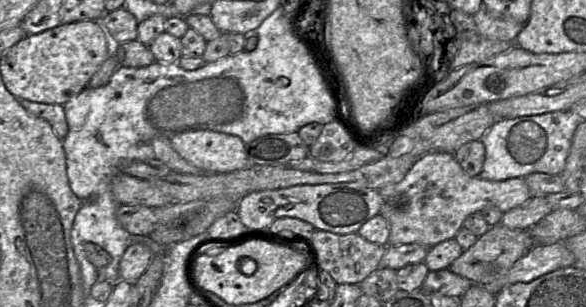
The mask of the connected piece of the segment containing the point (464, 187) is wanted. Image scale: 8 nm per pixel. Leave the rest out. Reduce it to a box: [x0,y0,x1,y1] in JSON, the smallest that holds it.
[376,152,533,248]

